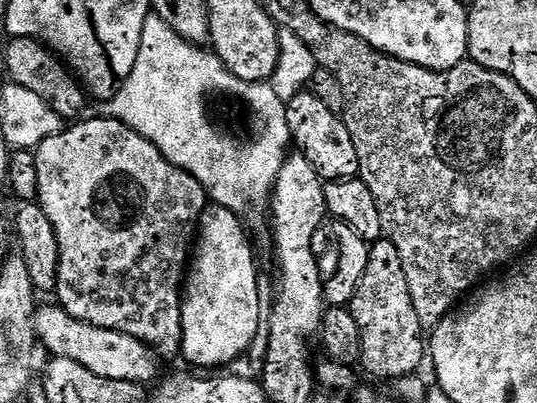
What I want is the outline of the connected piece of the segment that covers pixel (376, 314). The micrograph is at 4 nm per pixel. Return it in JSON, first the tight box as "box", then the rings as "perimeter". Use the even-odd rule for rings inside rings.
{"box":[350,240,426,380],"perimeter":[[[377,240],[368,248],[368,263],[364,269],[362,280],[352,293],[350,309],[360,334],[360,361],[376,378],[395,380],[405,378],[408,374],[416,374],[419,366],[426,362],[426,342],[420,339],[422,327],[414,312],[414,304],[410,300],[410,288],[406,284],[406,276],[402,272],[402,260],[398,256],[398,248],[386,240]]]}

